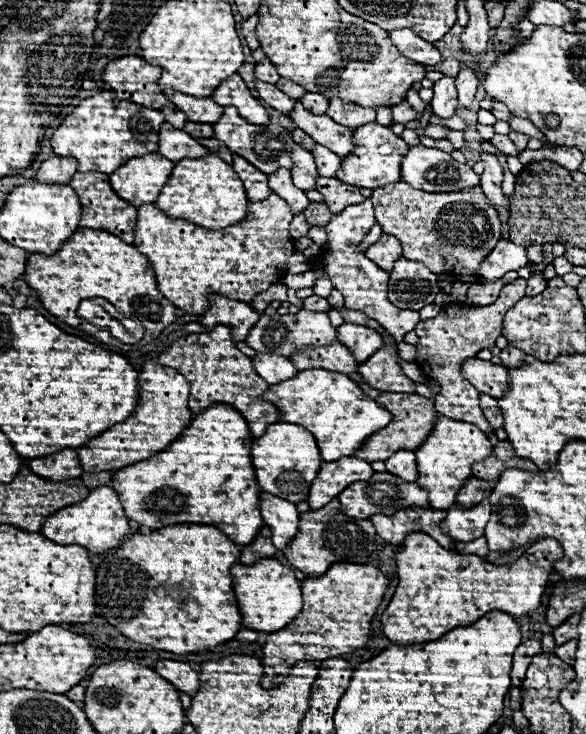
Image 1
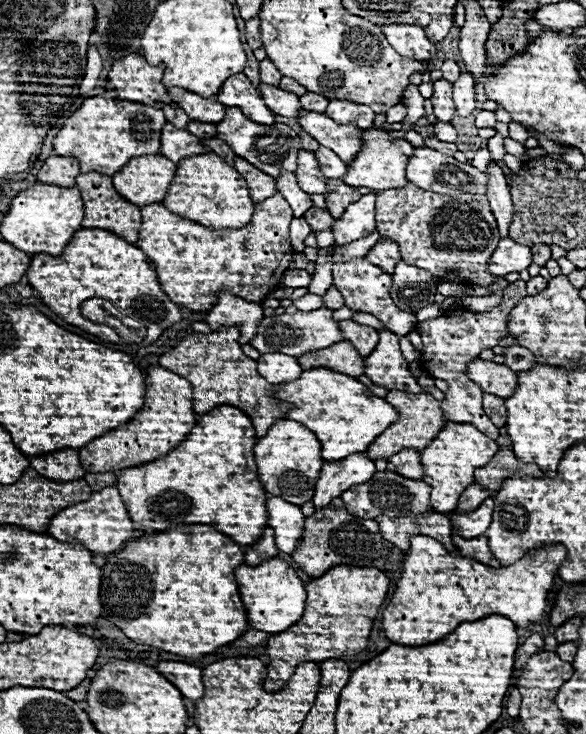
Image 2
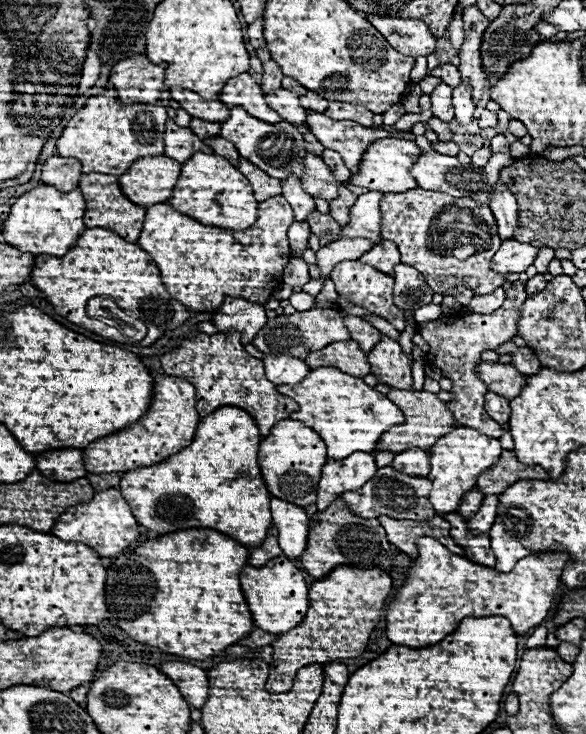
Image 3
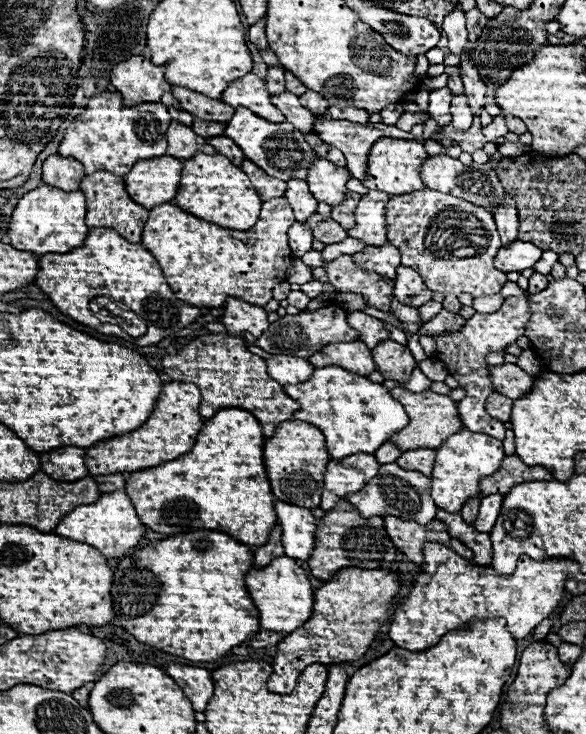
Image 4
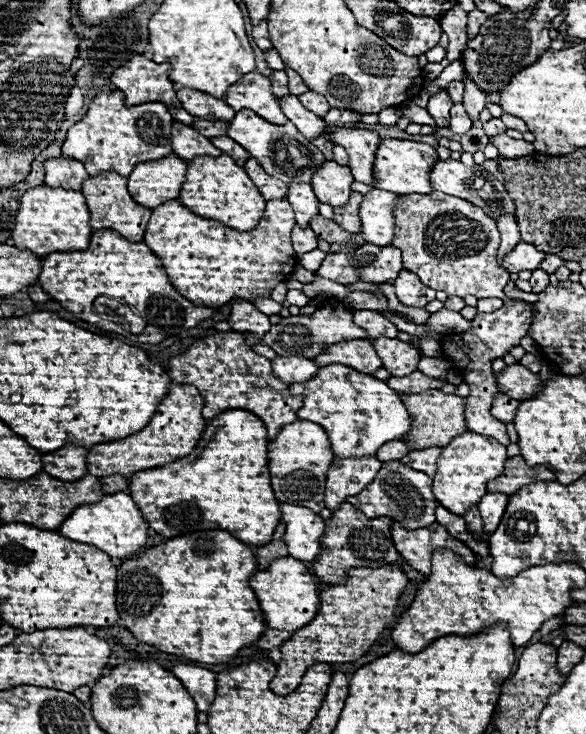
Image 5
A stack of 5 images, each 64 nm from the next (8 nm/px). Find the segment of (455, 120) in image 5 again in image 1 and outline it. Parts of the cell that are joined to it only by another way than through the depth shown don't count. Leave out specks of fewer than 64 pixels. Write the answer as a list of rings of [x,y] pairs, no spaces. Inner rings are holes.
[[[462,68],[460,74],[456,76],[456,90],[458,90],[458,104],[462,108],[468,108],[474,102],[478,78],[472,68]]]

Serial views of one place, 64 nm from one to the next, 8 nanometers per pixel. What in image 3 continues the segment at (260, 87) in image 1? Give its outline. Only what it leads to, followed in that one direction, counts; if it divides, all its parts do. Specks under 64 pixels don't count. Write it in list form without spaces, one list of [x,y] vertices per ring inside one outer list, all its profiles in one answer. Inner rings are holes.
[[[278,90],[278,92],[268,92],[266,94],[268,104],[290,124],[294,126],[306,126],[306,110],[298,102],[298,94],[290,90]]]

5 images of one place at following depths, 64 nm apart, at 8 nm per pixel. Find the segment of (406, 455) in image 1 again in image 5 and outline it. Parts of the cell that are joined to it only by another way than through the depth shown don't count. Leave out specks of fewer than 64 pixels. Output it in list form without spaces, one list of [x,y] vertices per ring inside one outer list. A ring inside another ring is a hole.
[[[426,448],[426,450],[412,450],[408,456],[402,458],[402,462],[418,472],[424,472],[428,476],[436,474],[436,464],[440,458],[440,448]]]

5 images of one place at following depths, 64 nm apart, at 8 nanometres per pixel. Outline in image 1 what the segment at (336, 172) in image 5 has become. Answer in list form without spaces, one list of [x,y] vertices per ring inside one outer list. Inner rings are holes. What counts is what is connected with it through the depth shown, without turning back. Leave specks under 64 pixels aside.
[[[296,144],[292,150],[292,160],[294,160],[292,180],[296,182],[296,186],[300,186],[300,190],[316,190],[316,180],[320,174],[316,170],[312,152]]]

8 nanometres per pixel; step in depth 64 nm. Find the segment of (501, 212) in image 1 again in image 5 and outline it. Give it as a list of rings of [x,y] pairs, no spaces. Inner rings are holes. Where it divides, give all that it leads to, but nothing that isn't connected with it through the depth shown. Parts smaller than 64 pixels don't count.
[[[500,216],[498,218],[498,230],[500,230],[500,248],[498,248],[498,264],[502,264],[504,256],[508,256],[516,244],[520,244],[520,232],[518,232],[518,224],[514,216]]]

